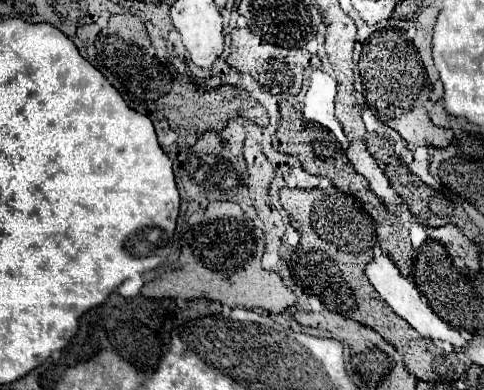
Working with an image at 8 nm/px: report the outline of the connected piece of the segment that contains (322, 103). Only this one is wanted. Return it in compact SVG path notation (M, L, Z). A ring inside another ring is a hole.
M313 71L309 81L309 91L305 89L303 101L301 101L301 115L309 119L309 123L317 123L317 127L325 127L325 131L333 131L333 139L341 143L341 147L349 147L349 141L335 119L335 77L325 71ZM329 75L329 77L325 77Z

